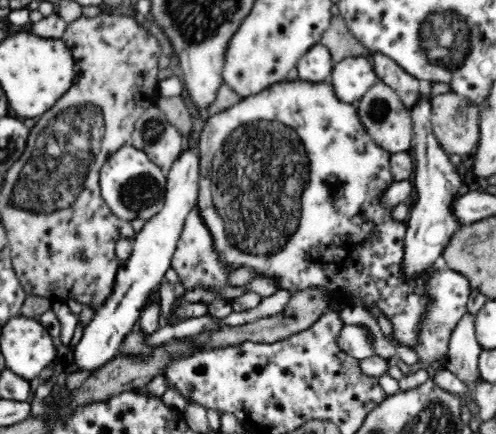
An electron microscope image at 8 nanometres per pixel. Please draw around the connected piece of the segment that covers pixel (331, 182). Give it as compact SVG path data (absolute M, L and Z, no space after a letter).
M300 79L292 80L292 81L282 81L275 84L272 84L268 89L263 89L260 93L256 95L244 98L240 100L238 104L231 106L229 109L223 110L221 112L213 112L205 115L202 121L202 127L200 128L200 132L197 134L196 138L198 138L198 146L199 146L199 160L200 160L200 179L199 179L199 198L197 201L197 207L199 207L202 219L204 223L209 227L209 232L212 234L213 239L215 239L215 249L221 255L221 259L223 261L227 261L233 269L238 269L238 267L252 267L261 273L261 275L271 275L272 277L277 277L279 279L279 284L281 285L281 289L287 289L290 293L296 293L296 291L300 291L300 289L306 289L306 287L319 287L323 289L329 299L338 299L338 301L342 301L342 303L346 303L349 307L353 307L352 305L352 297L362 297L364 299L364 303L366 305L372 305L372 307L378 307L378 309L382 309L382 313L392 321L392 325L394 327L394 331L396 334L396 339L402 343L402 345L408 345L409 348L412 349L412 345L414 345L414 339L416 339L416 334L414 331L418 329L418 319L420 319L420 315L424 313L424 309L426 309L426 303L428 303L428 298L424 296L424 285L426 285L426 279L428 279L428 275L434 271L434 267L432 266L430 271L424 272L420 274L417 278L413 280L404 280L404 274L402 274L402 255L404 255L404 235L406 233L407 222L397 223L396 221L390 220L390 213L388 210L382 208L382 204L380 204L380 197L382 197L382 191L393 182L392 174L390 171L390 157L391 154L389 152L385 152L384 149L381 149L377 143L370 137L370 134L366 131L366 128L363 126L363 123L360 121L358 117L358 113L356 110L356 106L353 104L348 104L340 100L340 98L336 98L336 94L334 90L332 90L332 84L329 81L324 82L311 82L311 81L302 81Z

